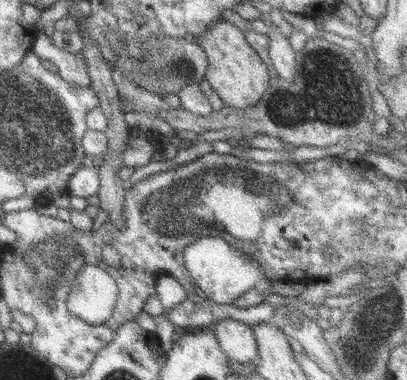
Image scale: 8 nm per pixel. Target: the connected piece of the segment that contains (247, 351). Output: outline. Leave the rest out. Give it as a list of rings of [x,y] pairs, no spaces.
[[[232,319],[219,320],[214,326],[213,334],[228,361],[244,364],[257,358],[256,341],[251,326]]]

